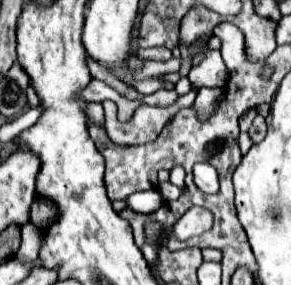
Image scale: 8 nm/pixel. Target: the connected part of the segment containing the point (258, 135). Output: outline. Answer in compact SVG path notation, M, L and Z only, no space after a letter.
M256 115L256 119L254 119L252 127L248 129L248 135L250 135L250 139L252 139L254 143L258 143L258 141L262 141L262 139L264 139L264 133L266 133L264 117L262 117L262 115Z

